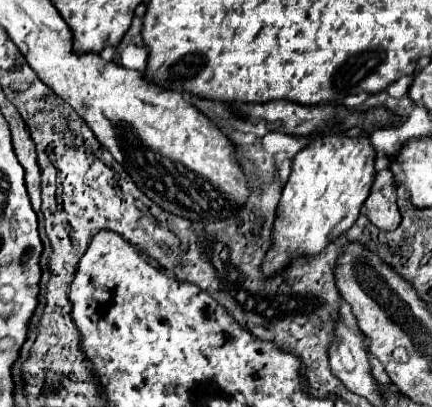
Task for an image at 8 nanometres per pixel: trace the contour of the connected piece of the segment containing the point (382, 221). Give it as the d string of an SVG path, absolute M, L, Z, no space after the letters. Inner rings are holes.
M383 169L375 175L375 183L365 201L365 215L381 231L393 231L399 227L401 215L397 209L397 193L389 169Z

